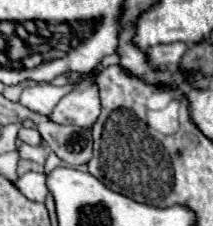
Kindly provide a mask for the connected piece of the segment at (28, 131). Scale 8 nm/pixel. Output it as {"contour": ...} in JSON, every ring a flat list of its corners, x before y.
{"contour":[[20,128,20,132,18,132,18,138,20,138,22,142,30,144,30,146,38,146,38,144,42,142,42,138,40,138,40,132,38,132,38,130,34,130,34,128]]}

